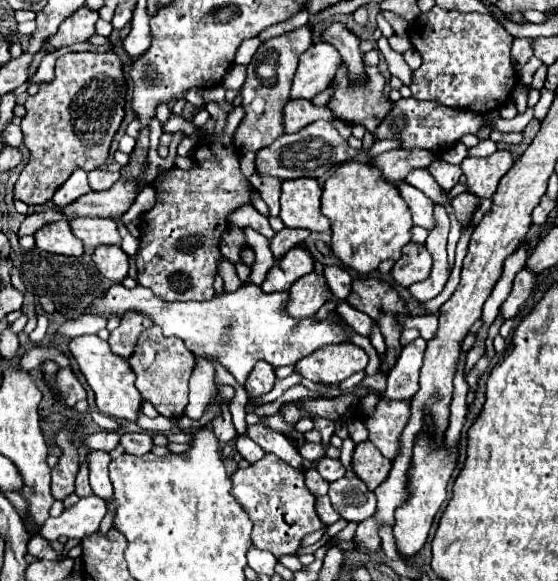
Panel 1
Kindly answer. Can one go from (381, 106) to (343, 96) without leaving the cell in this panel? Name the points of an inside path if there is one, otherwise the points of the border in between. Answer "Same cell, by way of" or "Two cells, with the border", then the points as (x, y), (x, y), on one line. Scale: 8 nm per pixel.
Same cell, by way of (364, 95)

